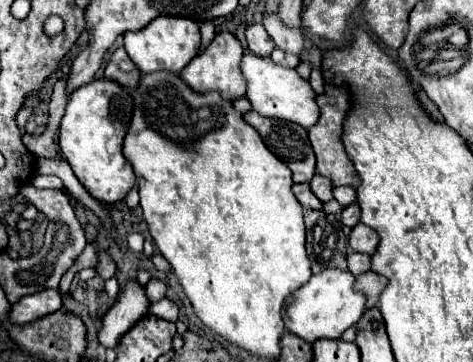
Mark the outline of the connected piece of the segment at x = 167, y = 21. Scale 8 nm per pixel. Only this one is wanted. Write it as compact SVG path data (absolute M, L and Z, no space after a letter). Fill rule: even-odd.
M155 17L145 29L131 31L125 35L125 49L131 61L141 73L153 71L171 71L181 73L181 69L199 53L201 33L199 23L187 17Z

